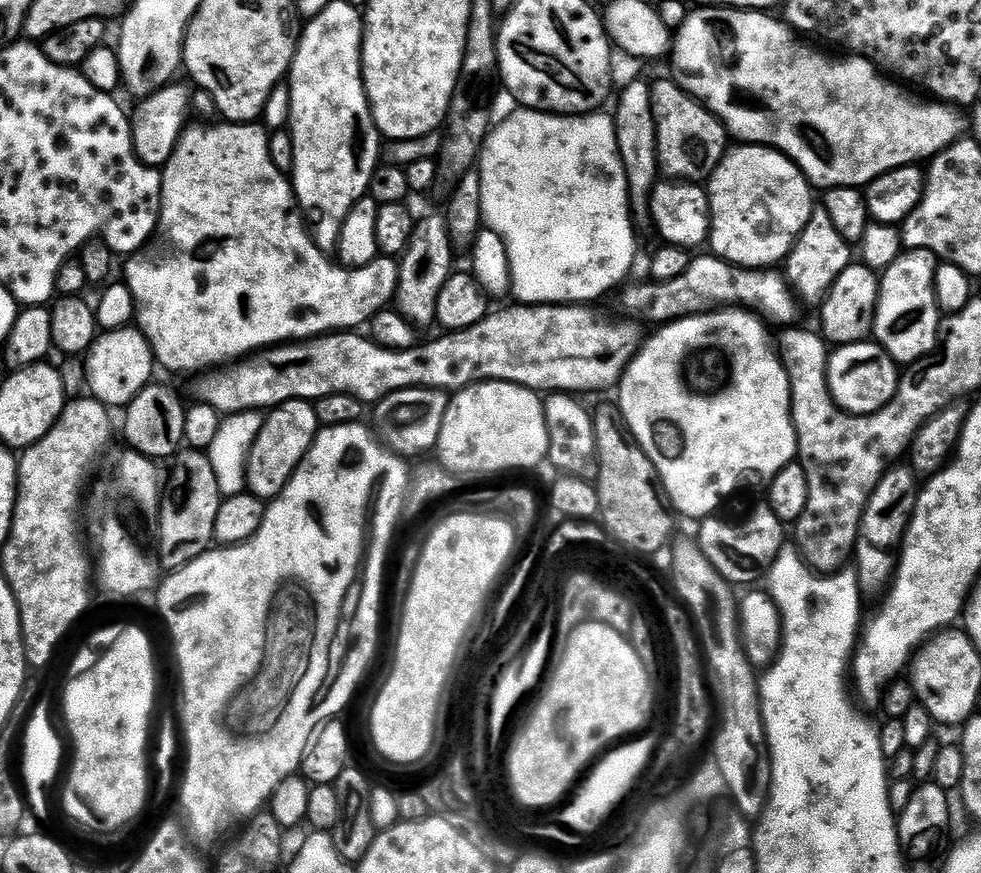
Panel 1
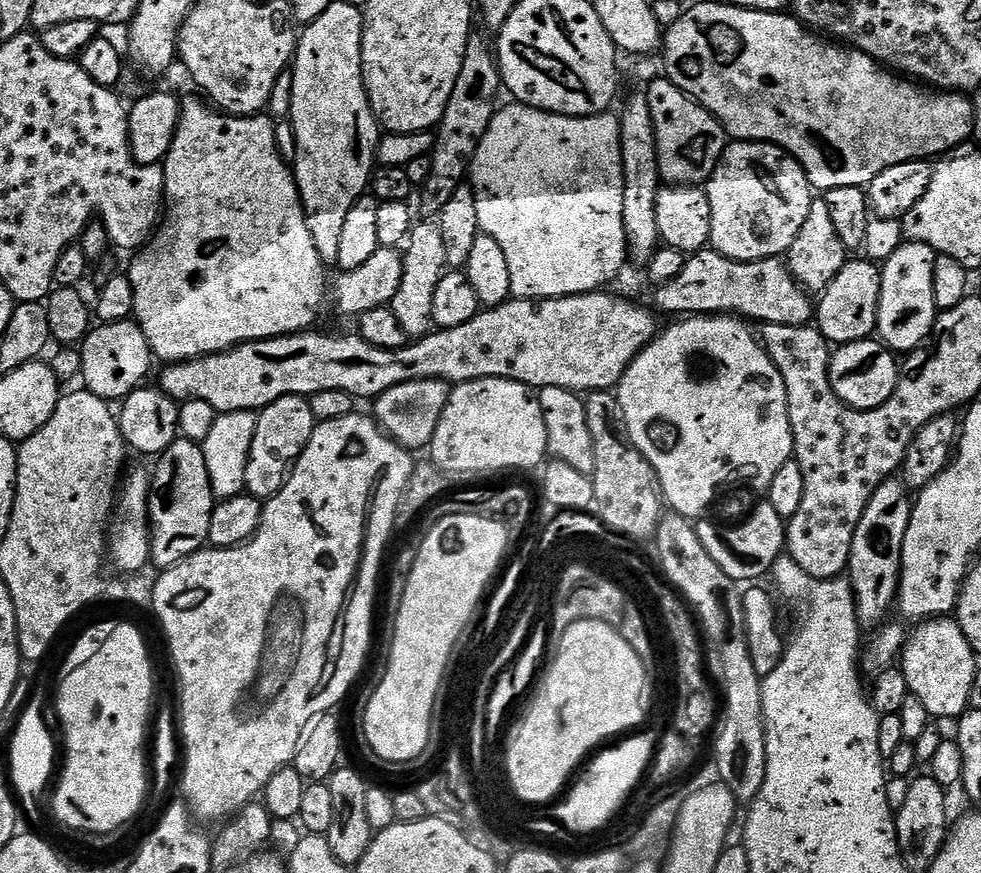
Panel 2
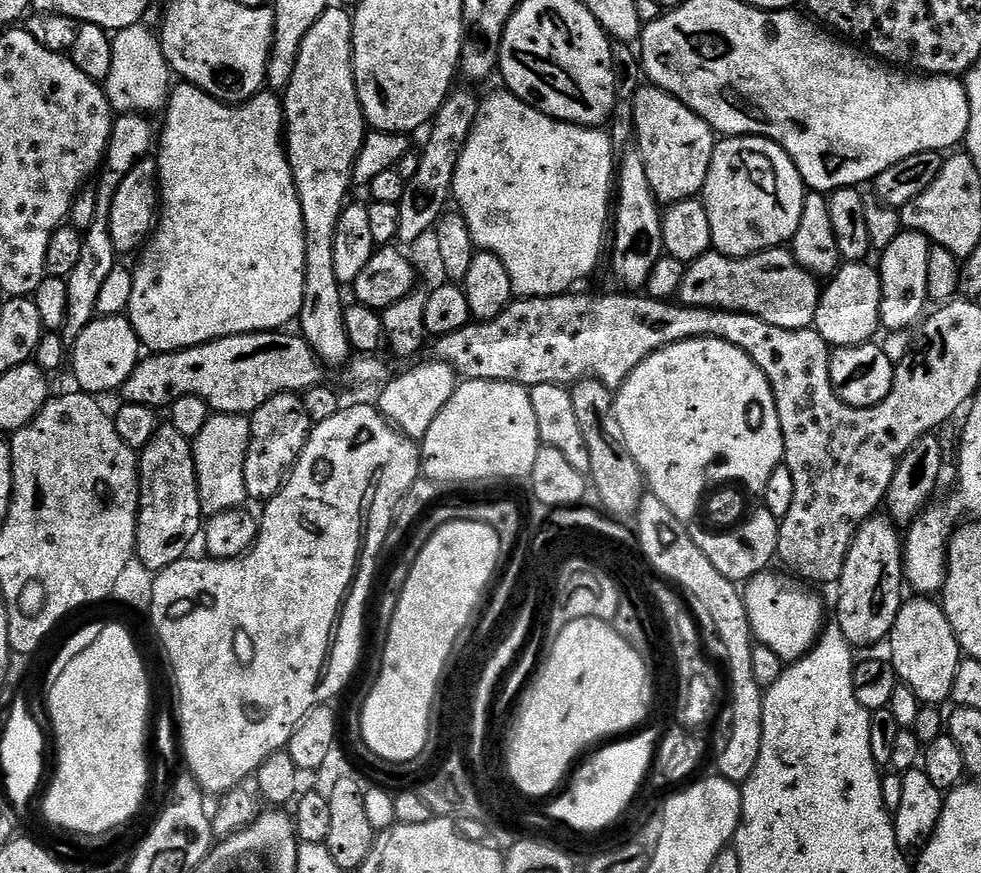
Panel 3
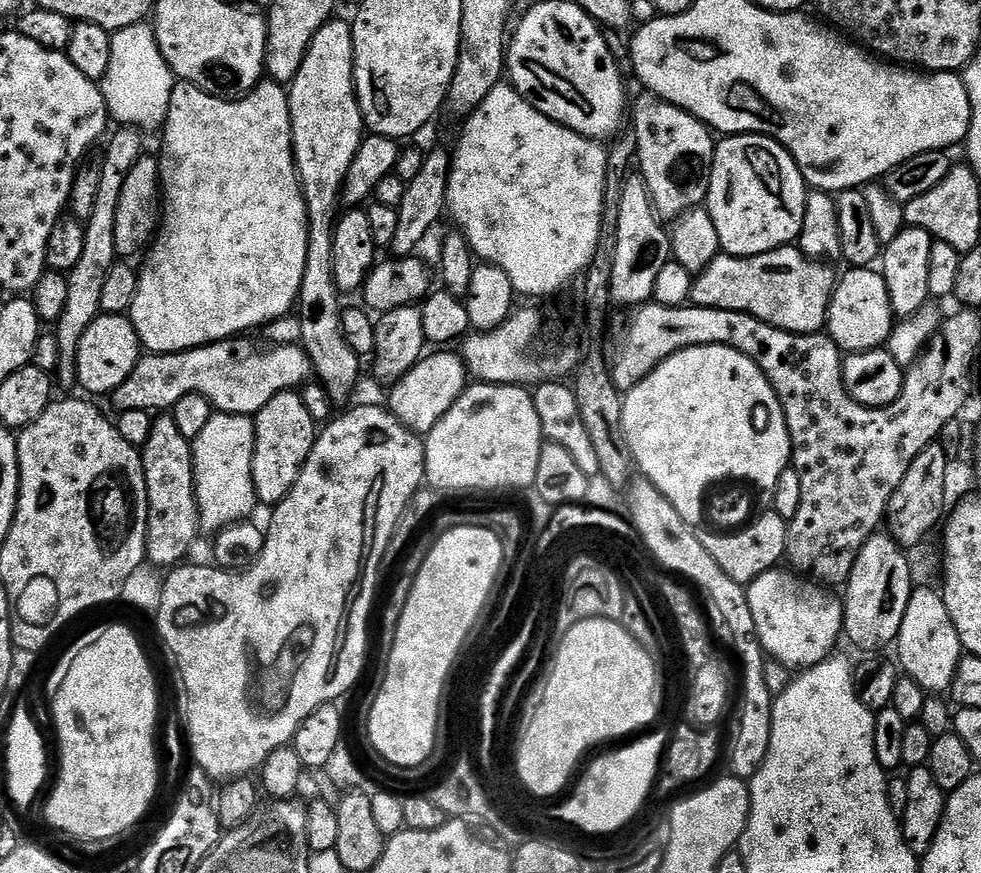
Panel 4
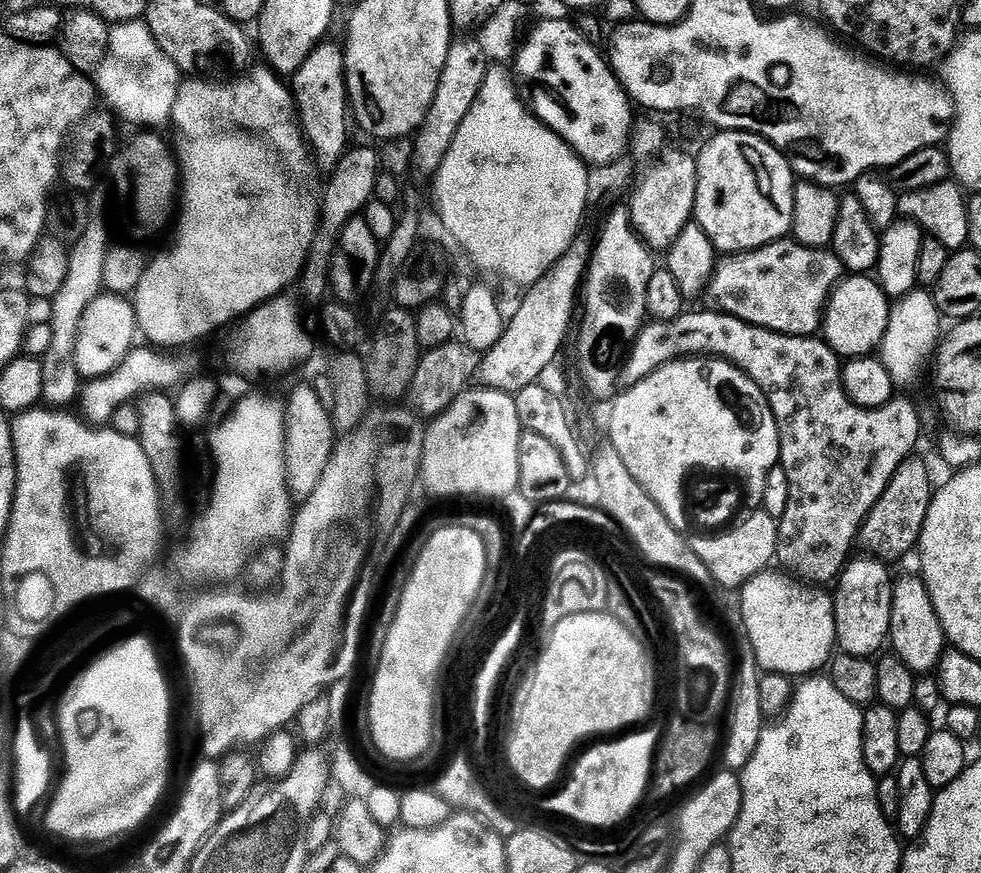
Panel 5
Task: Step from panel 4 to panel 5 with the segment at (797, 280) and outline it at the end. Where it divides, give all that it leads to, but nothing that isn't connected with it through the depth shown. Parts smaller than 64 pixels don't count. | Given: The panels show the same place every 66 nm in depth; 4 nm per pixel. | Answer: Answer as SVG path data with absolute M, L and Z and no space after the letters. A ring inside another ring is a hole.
M795 238L775 240L752 252L737 252L723 257L716 265L712 282L706 292L717 309L727 312L729 316L737 316L740 320L750 322L759 328L769 328L787 336L816 336L821 331L828 300L836 285L845 275L843 262L835 252L828 248L808 248L799 244Z

